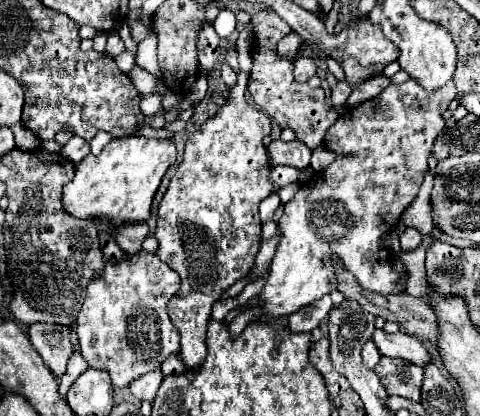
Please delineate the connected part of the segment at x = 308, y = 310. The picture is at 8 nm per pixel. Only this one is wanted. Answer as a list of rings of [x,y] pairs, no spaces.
[[[324,296],[316,300],[312,306],[304,306],[304,310],[292,314],[292,318],[288,318],[288,326],[292,332],[312,332],[328,316],[330,308],[332,308],[332,300],[330,296]]]

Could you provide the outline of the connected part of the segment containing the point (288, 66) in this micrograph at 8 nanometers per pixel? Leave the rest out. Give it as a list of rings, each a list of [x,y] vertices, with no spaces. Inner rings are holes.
[[[266,8],[266,10],[260,10],[258,14],[252,14],[252,24],[254,24],[254,46],[256,50],[252,52],[252,70],[250,70],[250,80],[248,80],[248,90],[256,102],[256,106],[266,114],[270,116],[280,128],[292,128],[296,132],[296,138],[302,140],[308,148],[318,148],[324,140],[324,134],[326,130],[336,122],[338,116],[328,116],[328,108],[326,108],[326,102],[324,102],[324,90],[322,88],[310,88],[308,84],[298,84],[292,76],[292,70],[294,70],[294,64],[292,60],[284,60],[276,54],[276,42],[280,42],[280,38],[284,38],[286,34],[292,32],[292,28],[278,16],[274,14],[274,10]]]

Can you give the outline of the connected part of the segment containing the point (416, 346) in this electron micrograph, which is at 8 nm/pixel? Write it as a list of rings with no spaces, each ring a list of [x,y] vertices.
[[[374,330],[372,340],[376,342],[376,348],[382,356],[388,358],[402,358],[406,362],[424,366],[424,362],[430,362],[430,352],[424,348],[424,344],[418,338],[412,338],[410,334],[396,332],[388,334],[384,330]]]

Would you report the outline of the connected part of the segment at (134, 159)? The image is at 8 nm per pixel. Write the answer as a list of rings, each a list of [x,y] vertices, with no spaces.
[[[144,136],[114,138],[110,144],[104,146],[100,156],[86,156],[76,166],[76,176],[72,178],[72,182],[68,182],[62,188],[62,206],[74,218],[98,220],[98,224],[106,226],[102,230],[110,230],[110,228],[116,230],[118,226],[124,226],[124,224],[148,222],[154,194],[166,170],[174,164],[174,160],[176,160],[176,146],[172,140],[156,140],[156,138],[144,138]]]

